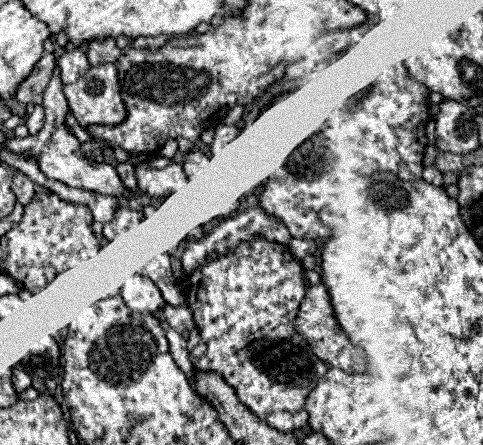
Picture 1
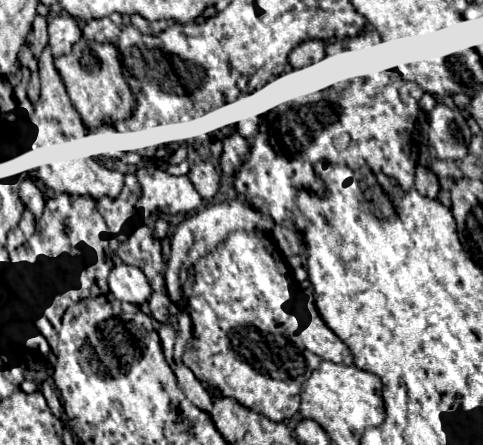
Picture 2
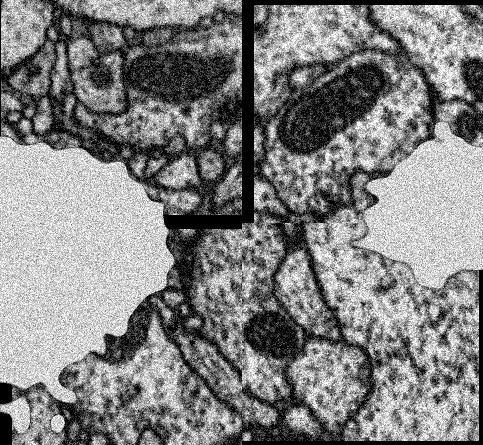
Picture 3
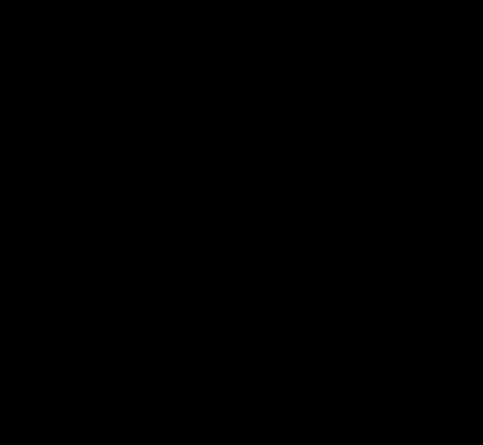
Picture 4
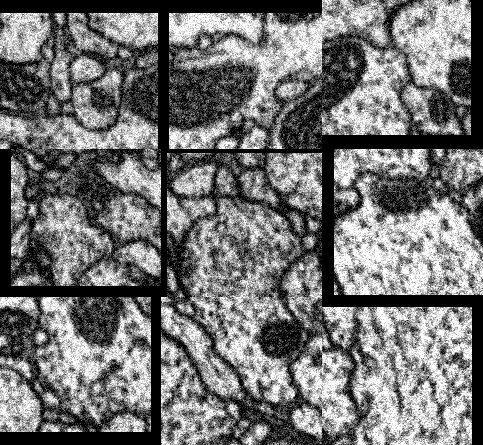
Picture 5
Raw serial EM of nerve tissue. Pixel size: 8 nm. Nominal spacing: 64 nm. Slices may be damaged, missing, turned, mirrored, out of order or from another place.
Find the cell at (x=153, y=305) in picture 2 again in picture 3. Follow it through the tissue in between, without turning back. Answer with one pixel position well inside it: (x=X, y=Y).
(x=173, y=299)

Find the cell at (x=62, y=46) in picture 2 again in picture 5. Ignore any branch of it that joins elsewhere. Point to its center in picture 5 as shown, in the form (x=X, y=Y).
(x=86, y=68)

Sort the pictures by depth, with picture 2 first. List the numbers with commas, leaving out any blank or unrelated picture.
2, 1, 3, 5

